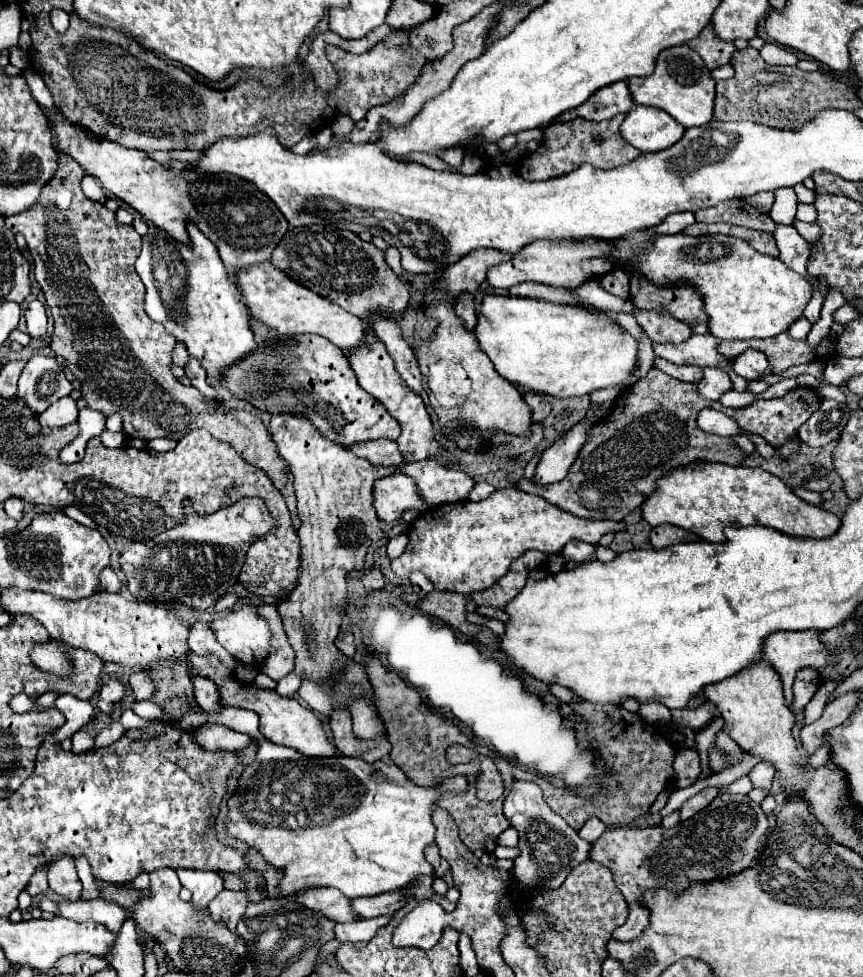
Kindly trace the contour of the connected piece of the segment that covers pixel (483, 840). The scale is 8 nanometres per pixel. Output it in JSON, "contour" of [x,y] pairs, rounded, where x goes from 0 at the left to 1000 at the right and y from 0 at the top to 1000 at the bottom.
{"contour":[[[549,802],[542,805],[540,811],[514,811],[510,817],[508,817],[508,823],[519,829],[519,833],[526,837],[526,841],[531,843],[533,847],[533,858],[535,862],[545,868],[545,870],[554,870],[554,868],[561,868],[561,870],[572,870],[575,868],[575,856],[579,852],[584,852],[591,843],[589,839],[584,837],[582,833],[582,819],[575,819],[575,821],[556,821],[552,817],[552,807]]]}

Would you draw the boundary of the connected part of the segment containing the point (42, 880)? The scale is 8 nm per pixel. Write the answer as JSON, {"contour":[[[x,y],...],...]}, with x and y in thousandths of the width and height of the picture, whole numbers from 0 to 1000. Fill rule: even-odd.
{"contour":[[[51,886],[51,888],[46,888],[39,897],[37,897],[37,901],[35,901],[35,905],[32,905],[32,915],[35,917],[46,917],[49,913],[53,913],[56,911],[56,903],[53,903],[53,890],[56,890],[56,886]]]}

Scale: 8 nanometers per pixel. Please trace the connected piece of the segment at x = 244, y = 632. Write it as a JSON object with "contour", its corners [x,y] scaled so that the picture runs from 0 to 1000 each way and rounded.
{"contour":[[[292,620],[253,628],[243,637],[243,645],[250,655],[278,678],[301,682],[311,671],[313,643],[304,633],[297,631]]]}

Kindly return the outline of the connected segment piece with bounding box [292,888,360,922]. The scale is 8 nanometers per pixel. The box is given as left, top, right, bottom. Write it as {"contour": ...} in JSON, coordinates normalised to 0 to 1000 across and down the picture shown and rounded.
{"contour":[[[362,909],[362,911],[352,911],[343,917],[338,917],[338,921],[352,925],[355,929],[371,933],[380,940],[385,940],[387,944],[410,944],[417,942],[410,931],[408,931],[408,921],[401,919],[399,915],[394,915],[394,911],[389,909]]]}

